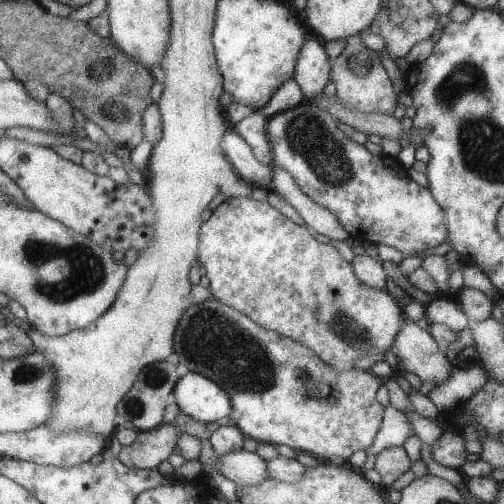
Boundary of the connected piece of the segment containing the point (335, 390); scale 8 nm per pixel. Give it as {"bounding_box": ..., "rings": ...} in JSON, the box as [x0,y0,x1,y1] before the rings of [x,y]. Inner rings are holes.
{"bounding_box":[173,297,384,462],"rings":[[[215,297],[191,304],[183,312],[173,333],[173,350],[178,363],[189,372],[209,378],[225,391],[232,408],[239,412],[234,425],[257,442],[285,445],[328,462],[331,456],[348,459],[356,450],[366,451],[381,426],[384,406],[375,400],[381,378],[369,370],[333,370],[299,342],[264,329]]]}

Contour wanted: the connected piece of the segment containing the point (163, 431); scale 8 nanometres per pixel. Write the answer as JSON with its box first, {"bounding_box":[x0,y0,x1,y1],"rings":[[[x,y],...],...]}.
{"bounding_box":[117,422,182,470],"rings":[[[173,422],[161,423],[153,430],[138,431],[129,446],[120,448],[117,458],[131,470],[155,470],[158,464],[167,460],[182,433]]]}

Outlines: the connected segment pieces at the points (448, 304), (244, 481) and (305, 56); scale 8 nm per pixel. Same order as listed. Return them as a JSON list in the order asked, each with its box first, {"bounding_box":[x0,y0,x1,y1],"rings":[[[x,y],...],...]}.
[{"bounding_box":[424,296,470,333],"rings":[[[435,296],[424,305],[425,316],[428,323],[444,324],[455,333],[470,325],[470,322],[461,310],[461,303],[453,302],[448,296]]]},{"bounding_box":[216,449,267,486],"rings":[[[244,449],[216,456],[217,472],[239,486],[257,486],[267,476],[265,461],[257,453]]]},{"bounding_box":[293,38,330,101],"rings":[[[307,38],[299,50],[293,73],[293,80],[301,89],[305,101],[319,96],[329,79],[330,60],[325,48],[315,38]]]}]

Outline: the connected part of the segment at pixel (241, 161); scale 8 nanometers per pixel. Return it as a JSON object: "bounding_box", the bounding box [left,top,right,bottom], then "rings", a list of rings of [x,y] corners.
{"bounding_box":[221,131,273,192],"rings":[[[234,131],[225,132],[221,136],[221,152],[233,165],[235,172],[253,188],[261,188],[273,192],[271,180],[273,180],[273,167],[261,164],[249,148],[249,144]]]}

